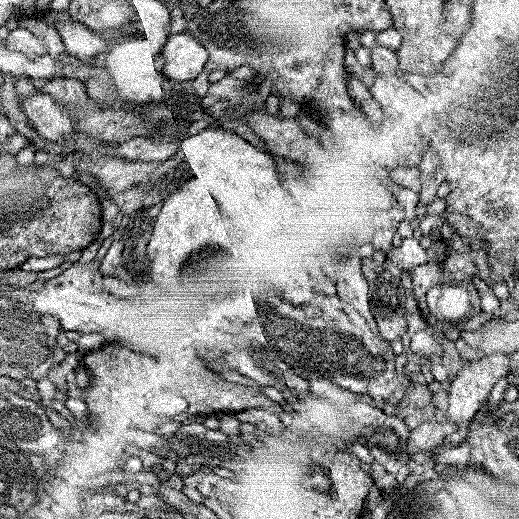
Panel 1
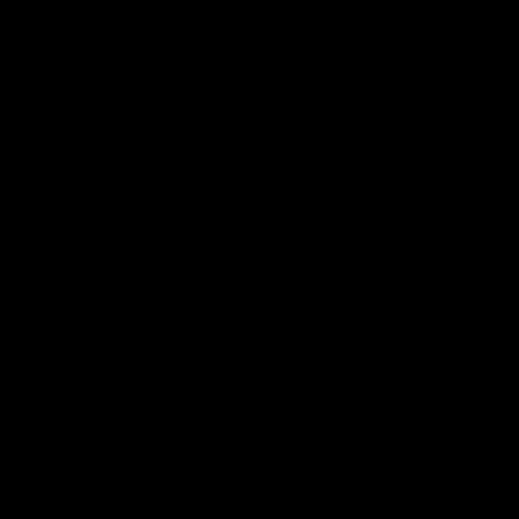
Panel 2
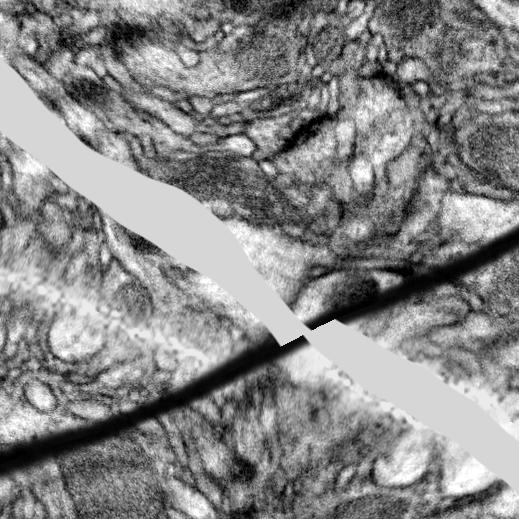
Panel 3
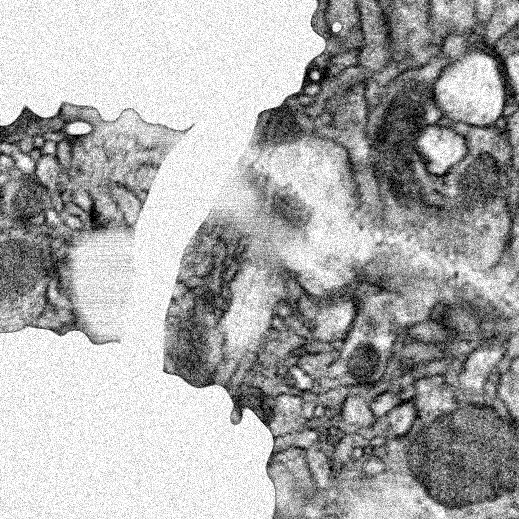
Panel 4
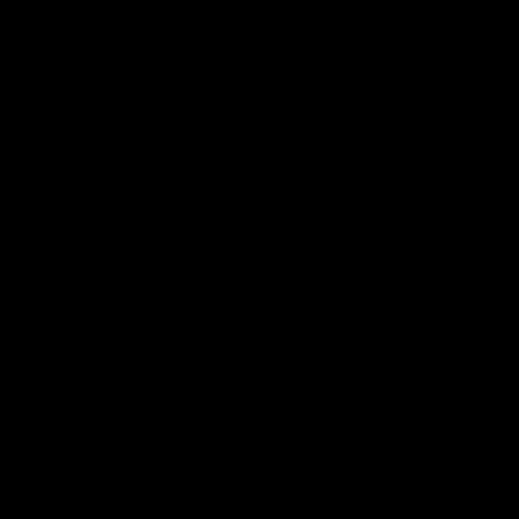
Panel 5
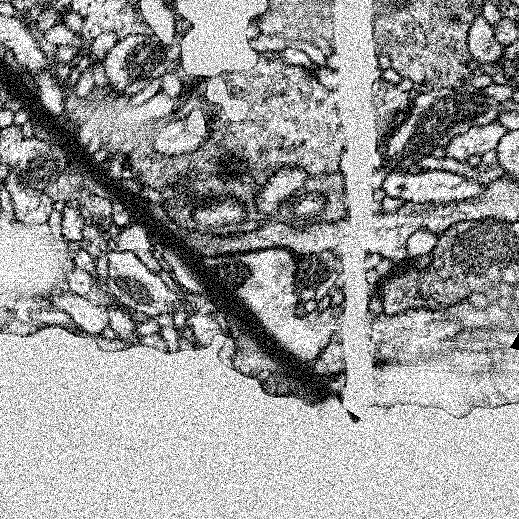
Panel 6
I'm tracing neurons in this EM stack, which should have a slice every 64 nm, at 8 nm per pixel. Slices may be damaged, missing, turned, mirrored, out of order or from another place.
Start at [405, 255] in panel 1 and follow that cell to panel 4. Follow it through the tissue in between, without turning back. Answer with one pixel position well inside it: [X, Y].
[321, 469]

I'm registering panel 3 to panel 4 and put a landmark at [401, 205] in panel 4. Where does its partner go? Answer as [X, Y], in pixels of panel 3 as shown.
[333, 451]

